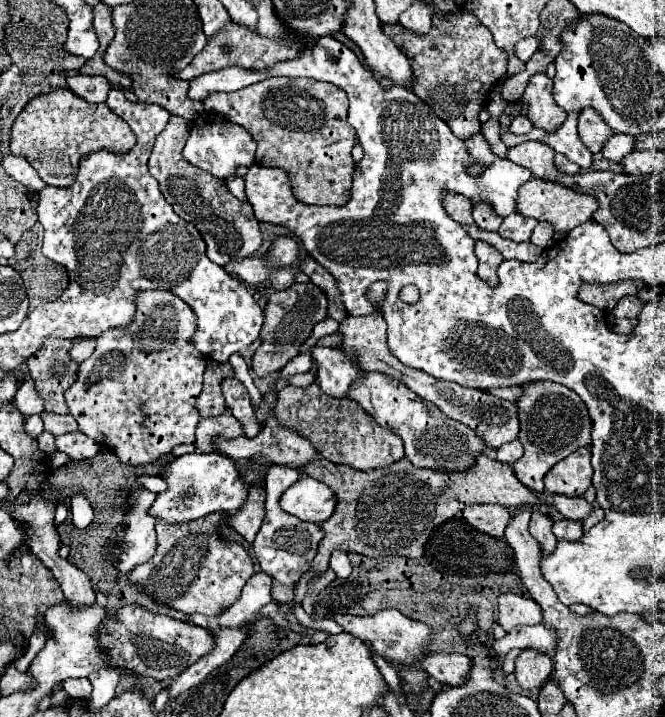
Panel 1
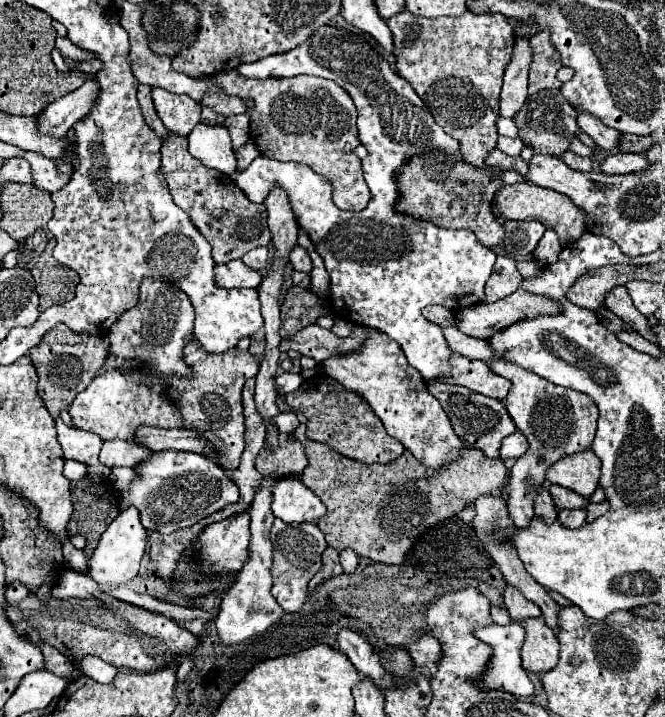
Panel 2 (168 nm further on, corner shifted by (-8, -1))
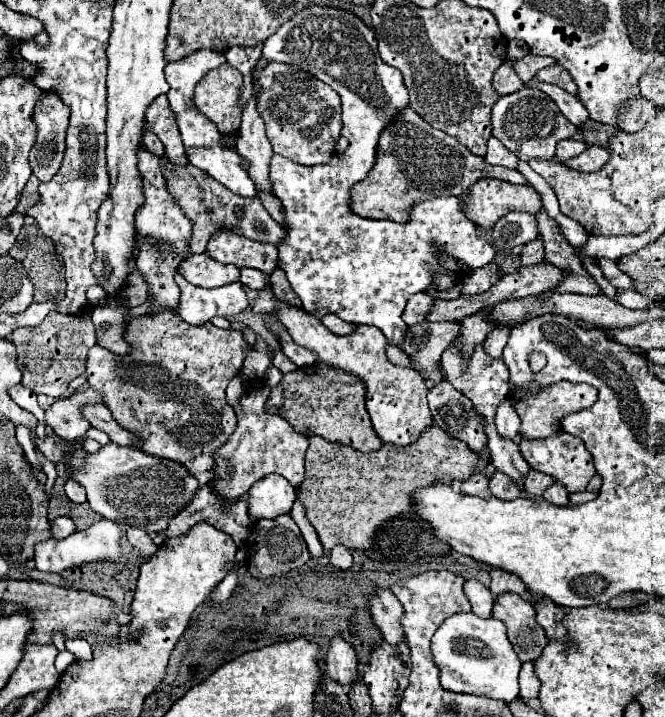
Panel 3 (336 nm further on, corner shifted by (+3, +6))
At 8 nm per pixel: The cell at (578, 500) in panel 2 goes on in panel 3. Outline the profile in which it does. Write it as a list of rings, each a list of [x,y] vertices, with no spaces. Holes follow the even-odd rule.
[[[530,470],[528,472],[528,476],[524,478],[524,490],[528,492],[528,494],[532,494],[532,496],[542,496],[542,492],[548,488],[548,486],[552,486],[552,476],[548,476],[548,474],[540,474],[538,470]]]

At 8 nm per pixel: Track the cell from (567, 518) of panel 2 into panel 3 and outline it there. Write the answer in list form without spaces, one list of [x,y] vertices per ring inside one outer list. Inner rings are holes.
[[[554,482],[550,488],[546,488],[544,494],[542,494],[542,498],[548,500],[548,502],[552,502],[552,504],[556,504],[556,506],[568,504],[568,492],[566,492],[566,488],[560,482]]]

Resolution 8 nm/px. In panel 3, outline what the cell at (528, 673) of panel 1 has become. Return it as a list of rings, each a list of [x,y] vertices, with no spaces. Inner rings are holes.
[[[512,594],[498,596],[492,608],[492,616],[504,622],[508,640],[512,642],[520,662],[536,660],[542,654],[548,638],[544,634],[544,628],[536,622],[534,606],[528,600]]]

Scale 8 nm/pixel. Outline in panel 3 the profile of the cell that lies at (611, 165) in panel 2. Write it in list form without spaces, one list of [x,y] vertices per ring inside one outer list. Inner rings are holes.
[[[590,146],[588,150],[584,150],[580,156],[564,162],[568,168],[572,170],[580,170],[580,172],[598,172],[606,162],[608,162],[610,154],[606,148],[602,146]]]

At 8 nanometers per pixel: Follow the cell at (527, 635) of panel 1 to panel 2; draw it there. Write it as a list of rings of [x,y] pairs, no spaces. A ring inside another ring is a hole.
[[[509,623],[505,627],[503,625],[489,625],[489,627],[483,627],[483,629],[477,629],[475,635],[479,639],[483,639],[487,645],[493,647],[493,657],[487,665],[487,671],[483,673],[483,677],[479,681],[479,687],[509,691],[509,693],[519,695],[519,697],[533,695],[533,685],[527,677],[527,671],[521,667],[521,657],[519,657],[519,651],[521,651],[521,645],[523,645],[523,639],[525,639],[523,625],[521,623]]]

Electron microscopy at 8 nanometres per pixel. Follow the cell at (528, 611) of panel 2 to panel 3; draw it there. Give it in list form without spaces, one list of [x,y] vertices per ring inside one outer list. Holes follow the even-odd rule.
[[[492,568],[492,570],[490,570],[490,576],[492,576],[490,592],[492,592],[494,596],[500,596],[500,594],[504,594],[504,592],[512,592],[512,594],[518,594],[518,596],[528,596],[524,582],[522,582],[516,574],[504,572],[504,570],[500,570],[500,568]]]

